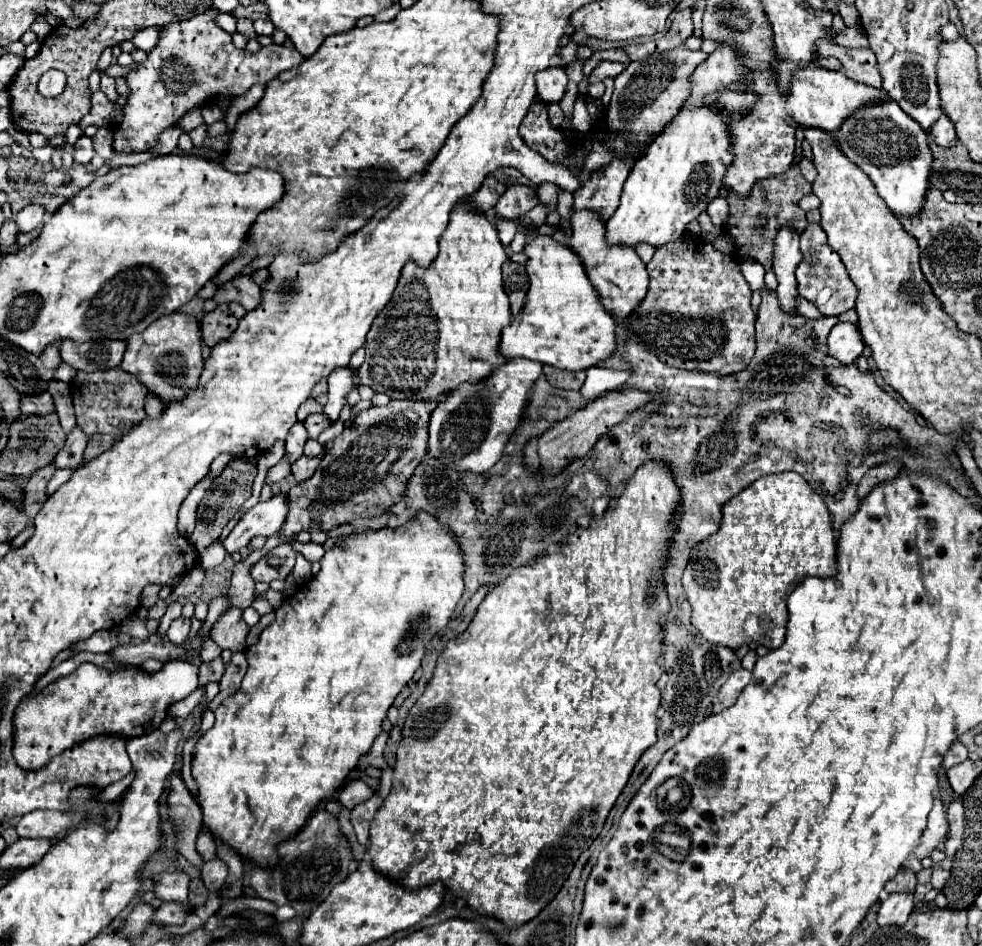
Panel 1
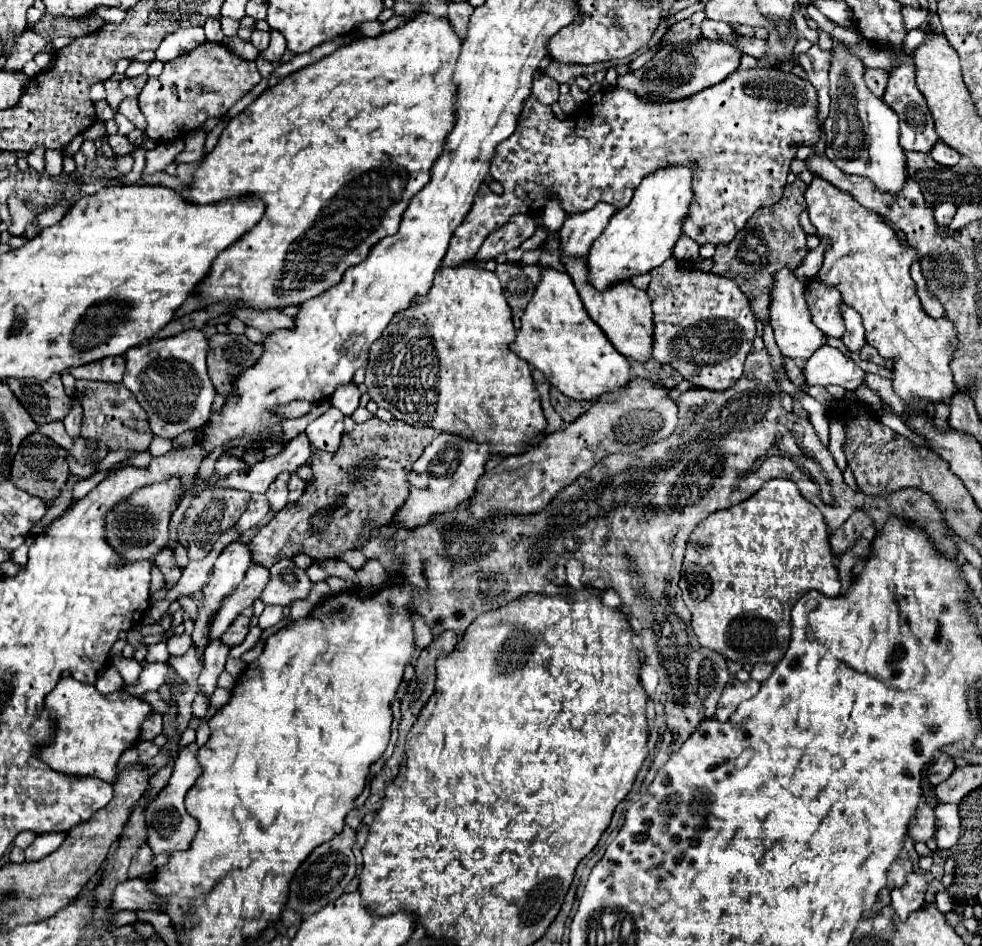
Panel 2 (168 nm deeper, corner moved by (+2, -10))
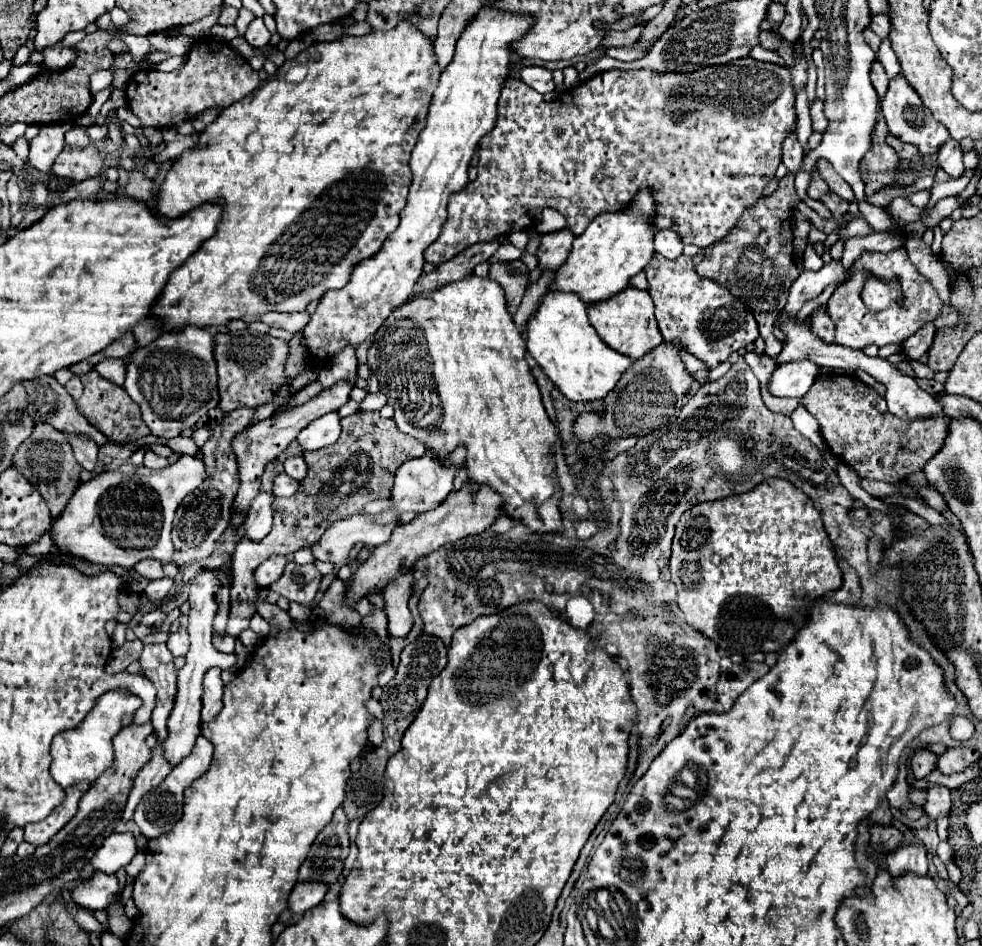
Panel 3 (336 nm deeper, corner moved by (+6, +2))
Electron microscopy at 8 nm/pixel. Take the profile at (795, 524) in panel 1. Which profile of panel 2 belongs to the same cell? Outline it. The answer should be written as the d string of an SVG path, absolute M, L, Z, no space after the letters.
M781 477L767 481L757 493L739 505L721 509L699 523L687 541L679 589L691 611L691 627L701 647L717 651L725 659L737 663L775 665L789 647L791 607L809 589L837 597L841 593L841 581L823 515L813 503L803 499L793 481Z

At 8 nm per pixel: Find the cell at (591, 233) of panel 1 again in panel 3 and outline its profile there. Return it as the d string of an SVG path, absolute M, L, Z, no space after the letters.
M627 287L613 299L589 305L587 313L589 313L591 325L595 327L595 331L603 339L603 343L607 343L611 349L615 349L631 359L639 359L647 351L651 351L655 345L663 343L661 331L659 331L655 315L653 315L653 303L651 303L651 297L647 291Z

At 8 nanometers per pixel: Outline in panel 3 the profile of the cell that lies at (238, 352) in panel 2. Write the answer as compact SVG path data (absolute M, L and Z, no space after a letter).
M219 333L215 335L215 357L219 371L219 409L223 413L239 407L257 409L271 403L275 393L289 383L285 377L285 363L289 359L289 345L267 333Z

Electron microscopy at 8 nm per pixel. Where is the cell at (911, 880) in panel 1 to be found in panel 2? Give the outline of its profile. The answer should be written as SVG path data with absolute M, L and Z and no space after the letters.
M895 859L893 867L889 869L889 875L887 875L887 879L889 879L887 887L889 889L903 887L907 883L907 875L911 875L911 873L913 873L913 865L909 859Z

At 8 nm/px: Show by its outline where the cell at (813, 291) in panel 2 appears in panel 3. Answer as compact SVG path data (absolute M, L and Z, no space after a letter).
M821 309L815 313L813 319L813 327L811 331L815 333L815 337L819 337L823 343L833 343L833 331L831 331L831 319L827 319L827 311Z

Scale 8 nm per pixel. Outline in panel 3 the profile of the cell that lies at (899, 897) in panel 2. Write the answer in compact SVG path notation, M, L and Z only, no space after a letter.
M909 843L897 847L889 855L889 871L893 877L899 877L903 871L915 871L919 875L927 873L927 851L923 843Z

